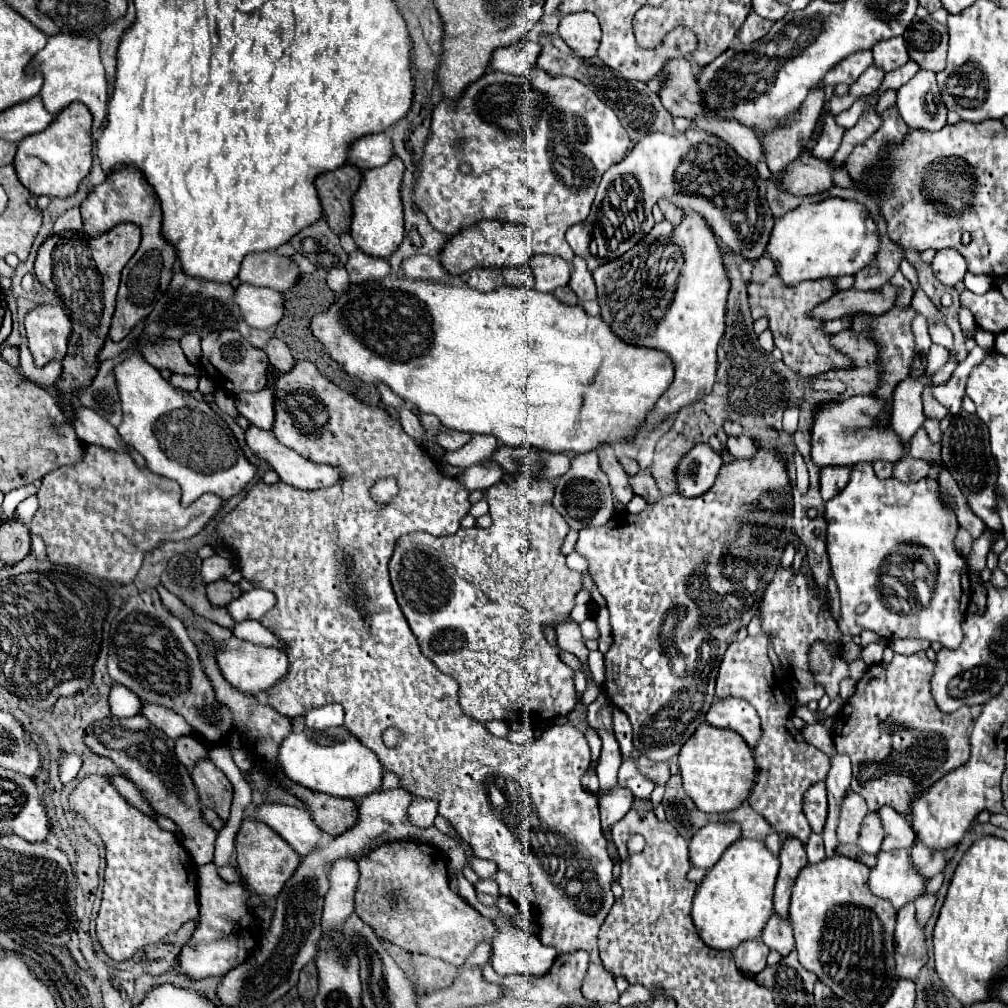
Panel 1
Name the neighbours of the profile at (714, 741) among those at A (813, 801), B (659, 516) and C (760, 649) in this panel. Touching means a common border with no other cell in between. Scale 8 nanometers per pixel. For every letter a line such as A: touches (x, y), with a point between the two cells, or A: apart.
A: apart
B: touches (689, 738)
C: touches (755, 774)

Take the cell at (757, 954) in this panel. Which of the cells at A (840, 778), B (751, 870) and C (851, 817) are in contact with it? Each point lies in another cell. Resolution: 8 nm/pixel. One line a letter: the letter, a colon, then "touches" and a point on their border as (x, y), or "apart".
A: apart
B: touches (745, 940)
C: apart

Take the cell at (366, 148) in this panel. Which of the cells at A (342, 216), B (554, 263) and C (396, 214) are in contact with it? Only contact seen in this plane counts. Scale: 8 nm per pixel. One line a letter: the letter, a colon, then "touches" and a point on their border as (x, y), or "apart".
A: touches (354, 166)
B: apart
C: touches (379, 166)

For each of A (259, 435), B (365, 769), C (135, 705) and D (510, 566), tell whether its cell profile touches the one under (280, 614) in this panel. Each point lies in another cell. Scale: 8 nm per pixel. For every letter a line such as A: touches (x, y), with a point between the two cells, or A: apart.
A: touches (305, 457)
B: touches (365, 747)
C: apart
D: touches (409, 626)

